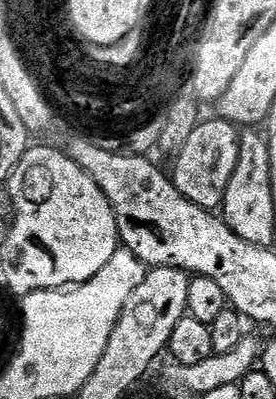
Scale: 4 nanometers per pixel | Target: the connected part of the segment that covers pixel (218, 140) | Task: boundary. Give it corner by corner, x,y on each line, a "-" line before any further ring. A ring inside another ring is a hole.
214,116
210,122
209,119
202,120
172,163
171,177
175,188
179,188
191,204
199,204
204,210
220,211
225,205
227,184
231,184
235,164
239,164
240,143
241,134
232,122
220,116

